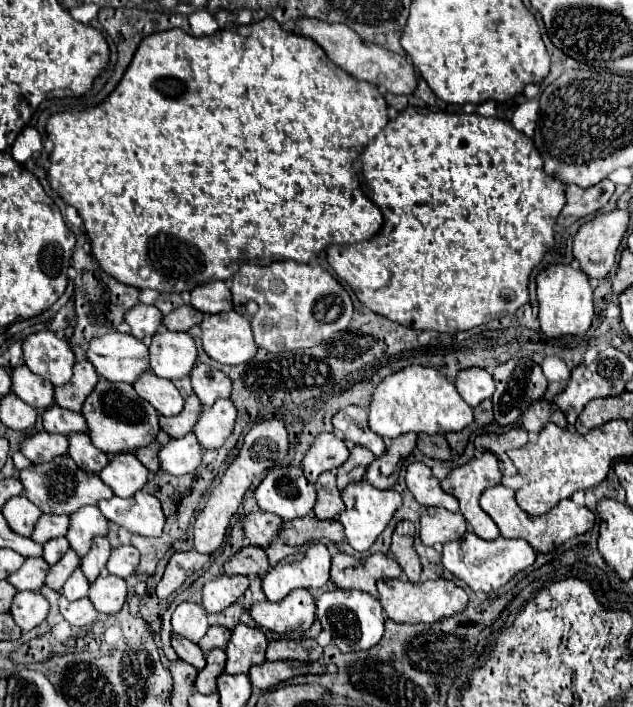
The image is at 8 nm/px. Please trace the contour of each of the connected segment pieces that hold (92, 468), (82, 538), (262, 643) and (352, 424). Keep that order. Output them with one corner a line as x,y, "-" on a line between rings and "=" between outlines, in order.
70,434
68,436
70,448
68,448
68,456
86,472
94,472
98,474
102,468
106,468
108,456
102,454
86,434
=
84,506
82,510
70,516
70,530
66,538
70,546
78,552
78,556
86,556
86,552
92,546
94,534
100,534
106,538
108,532
110,532
108,520
102,518
102,512
98,510
98,506
=
244,624
236,626
232,630
232,638
228,642
226,654
226,672
228,674
248,674
250,666
262,664
266,658
266,646
268,640
262,630
248,628
=
348,406
348,408
342,408
334,420
332,420
336,432
350,440
352,444
358,444
358,446
366,446
368,450
374,452
376,458
380,458
384,452
386,452
386,444
384,440
374,434
368,426
368,410
362,408
362,406

